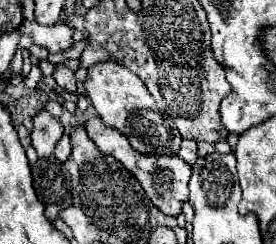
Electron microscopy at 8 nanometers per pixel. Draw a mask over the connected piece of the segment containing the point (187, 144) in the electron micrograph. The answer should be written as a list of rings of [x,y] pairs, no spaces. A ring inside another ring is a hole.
[[[183,139],[181,149],[179,149],[177,155],[179,155],[183,161],[187,161],[189,165],[193,165],[193,163],[197,161],[197,143],[195,143],[195,141],[187,141],[187,139]]]

